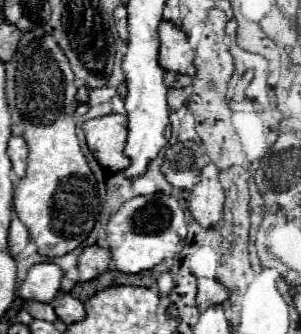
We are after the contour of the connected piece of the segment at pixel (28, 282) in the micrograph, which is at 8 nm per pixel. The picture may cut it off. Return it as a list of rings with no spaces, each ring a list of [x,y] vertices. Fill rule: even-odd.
[[[51,261],[37,263],[29,269],[25,281],[21,283],[19,297],[49,303],[59,291],[61,277],[63,277],[63,269],[59,265],[55,265]]]

